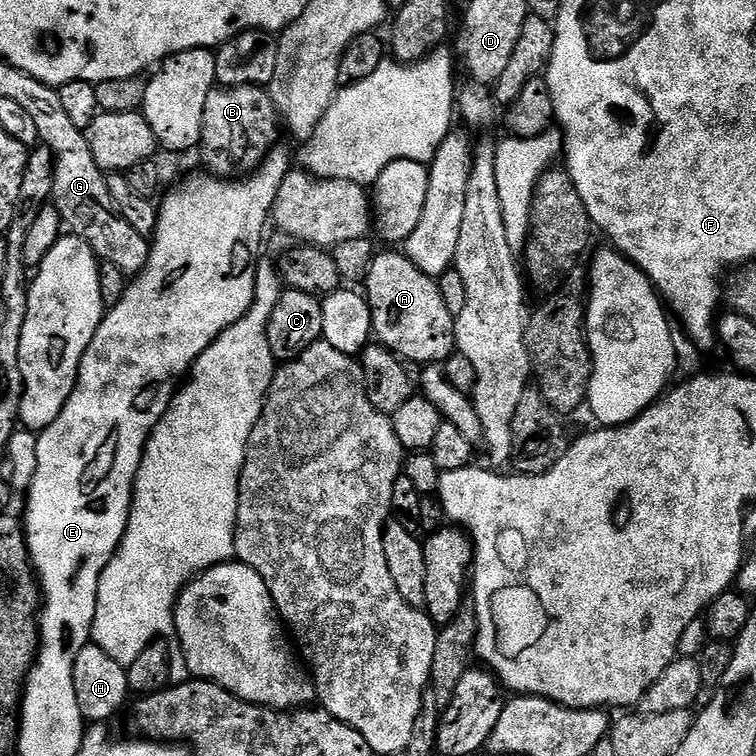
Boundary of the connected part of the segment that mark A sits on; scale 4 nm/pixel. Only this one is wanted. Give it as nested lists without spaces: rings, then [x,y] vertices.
[[[384,251],[388,252],[373,255],[366,277],[366,299],[372,311],[375,339],[405,362],[419,366],[439,365],[439,360],[457,351],[456,317],[446,310],[439,283],[433,277],[422,274],[422,270],[399,251]]]

